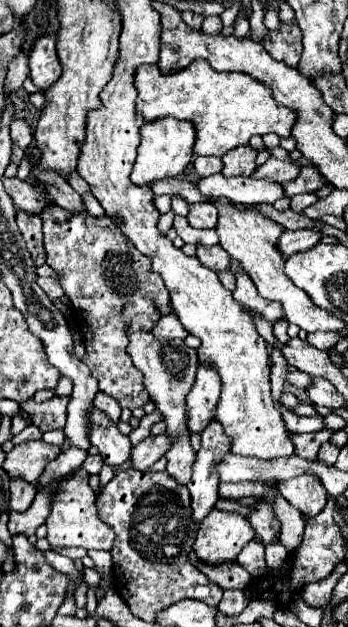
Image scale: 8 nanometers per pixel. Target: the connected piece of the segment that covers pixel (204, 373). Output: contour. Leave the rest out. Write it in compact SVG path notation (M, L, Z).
M201 365L193 389L187 395L189 403L189 433L201 433L213 419L221 391L219 375L213 367Z

